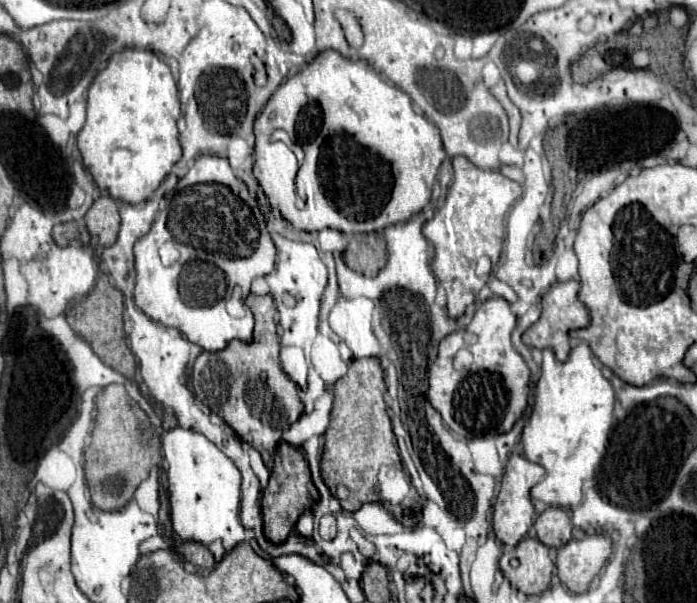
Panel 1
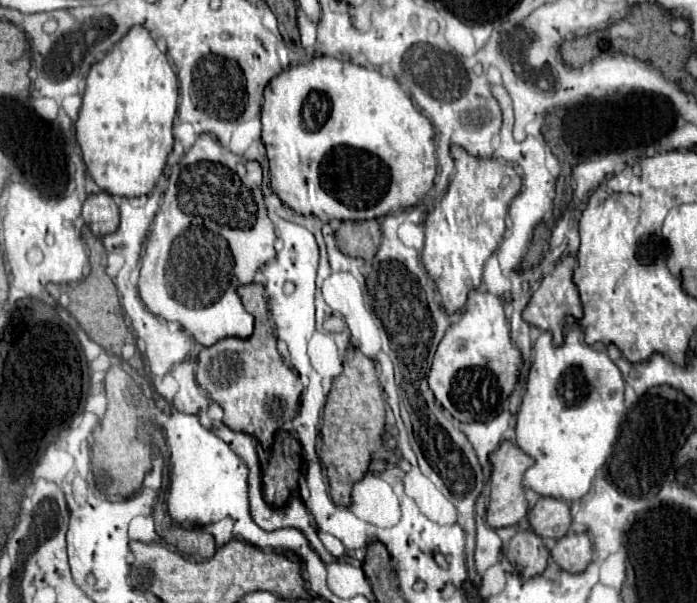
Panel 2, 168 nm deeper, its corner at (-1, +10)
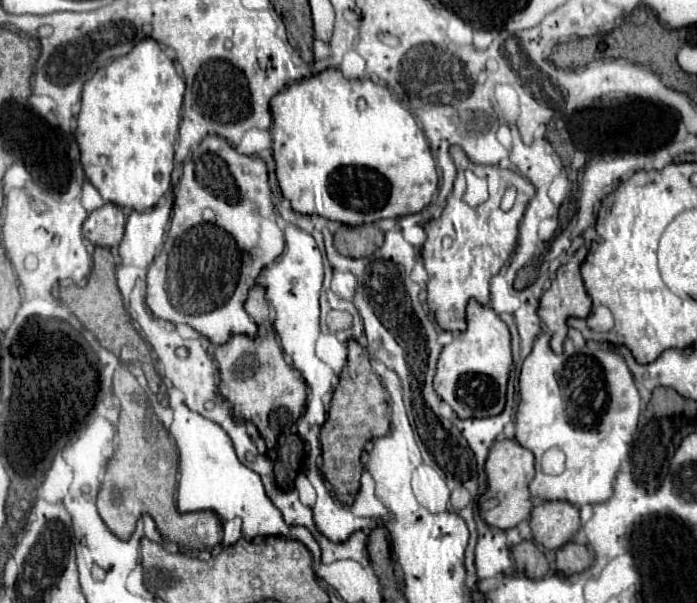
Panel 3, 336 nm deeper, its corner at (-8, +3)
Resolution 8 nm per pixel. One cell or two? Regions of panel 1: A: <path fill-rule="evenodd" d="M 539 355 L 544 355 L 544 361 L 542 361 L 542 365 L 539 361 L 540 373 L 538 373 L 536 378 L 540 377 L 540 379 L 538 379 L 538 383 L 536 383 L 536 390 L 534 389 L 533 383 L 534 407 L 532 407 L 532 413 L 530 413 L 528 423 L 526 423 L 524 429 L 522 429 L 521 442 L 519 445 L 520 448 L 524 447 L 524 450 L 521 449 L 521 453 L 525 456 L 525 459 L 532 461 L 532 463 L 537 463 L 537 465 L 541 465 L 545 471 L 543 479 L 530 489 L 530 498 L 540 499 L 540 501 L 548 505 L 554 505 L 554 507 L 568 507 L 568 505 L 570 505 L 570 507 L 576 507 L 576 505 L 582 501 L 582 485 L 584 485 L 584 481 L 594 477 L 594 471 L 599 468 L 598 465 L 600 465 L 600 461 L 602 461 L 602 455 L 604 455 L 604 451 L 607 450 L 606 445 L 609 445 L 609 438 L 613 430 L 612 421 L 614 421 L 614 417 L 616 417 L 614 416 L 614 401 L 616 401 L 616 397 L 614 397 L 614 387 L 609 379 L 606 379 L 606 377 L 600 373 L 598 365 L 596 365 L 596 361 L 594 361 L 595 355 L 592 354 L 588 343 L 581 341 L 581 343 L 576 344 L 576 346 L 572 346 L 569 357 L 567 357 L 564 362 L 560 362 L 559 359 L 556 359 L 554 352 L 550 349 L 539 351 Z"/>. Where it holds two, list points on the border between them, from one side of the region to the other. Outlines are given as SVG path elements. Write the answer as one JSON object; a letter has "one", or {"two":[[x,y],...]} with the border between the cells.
{"A":"one"}

